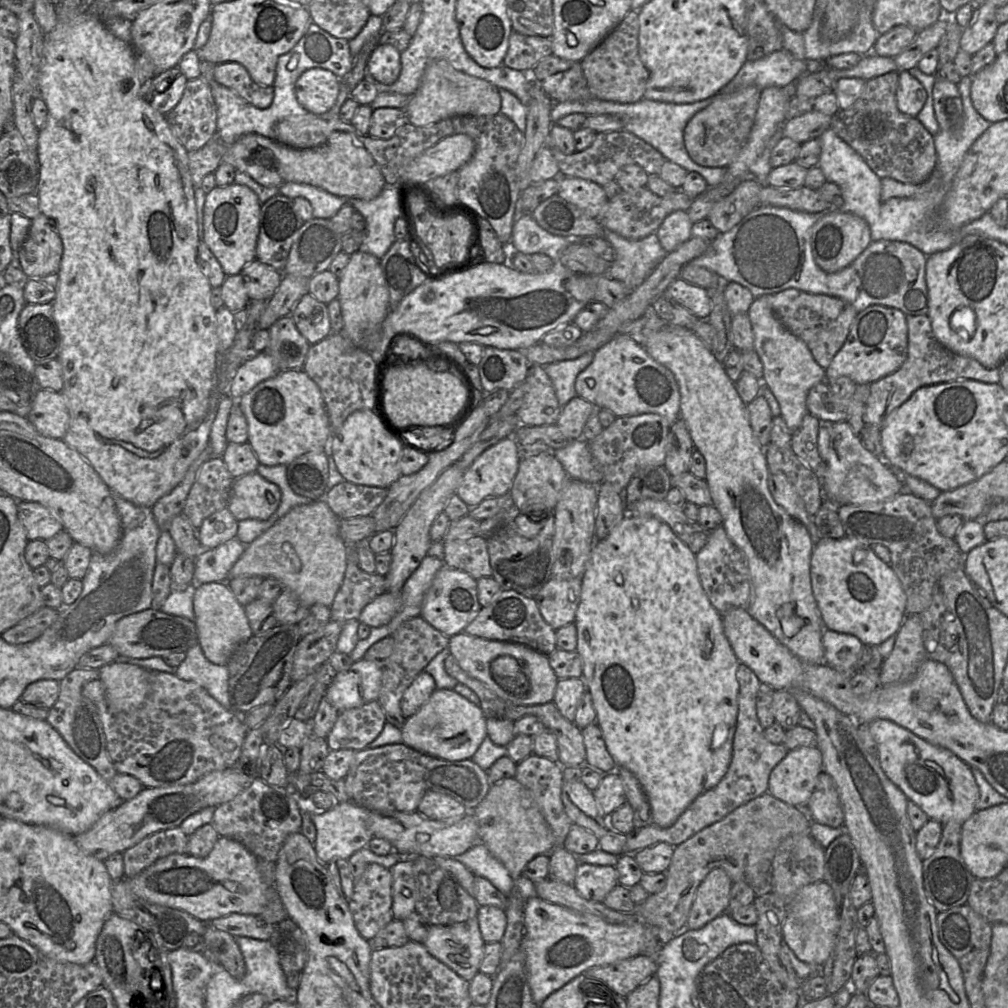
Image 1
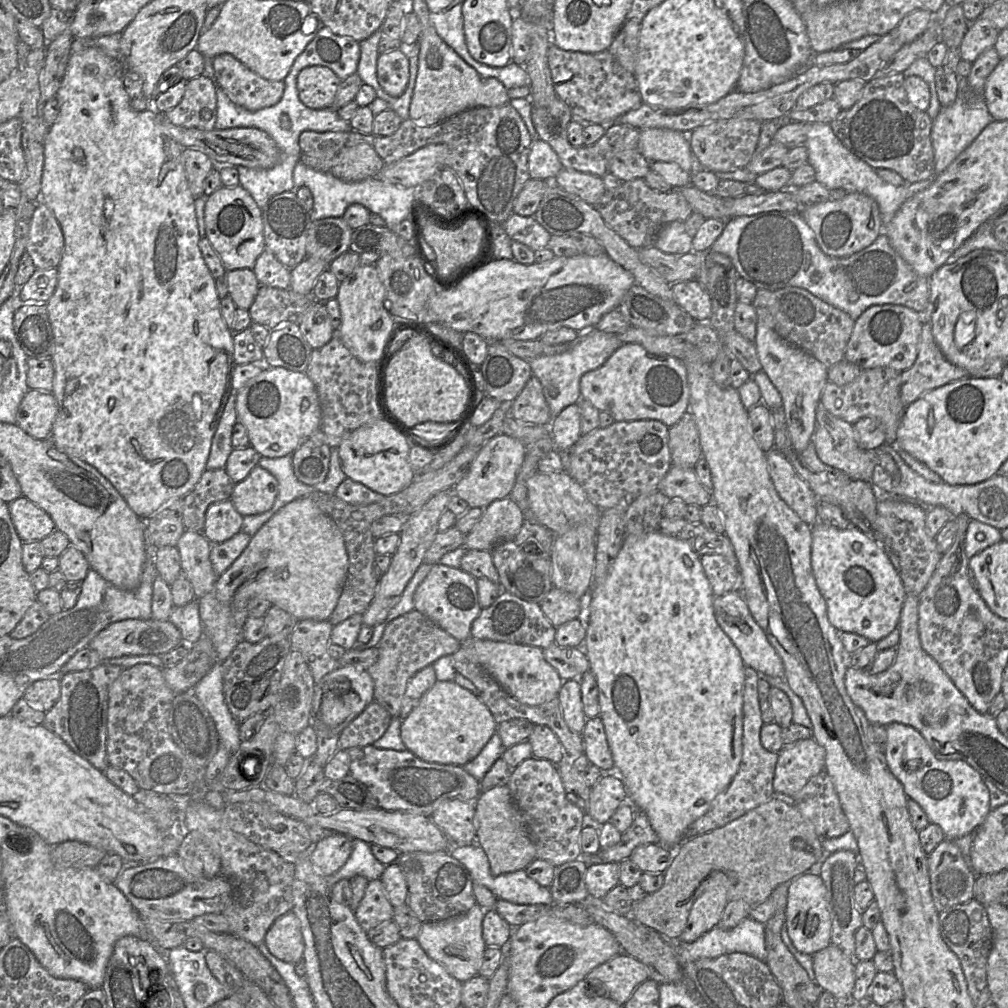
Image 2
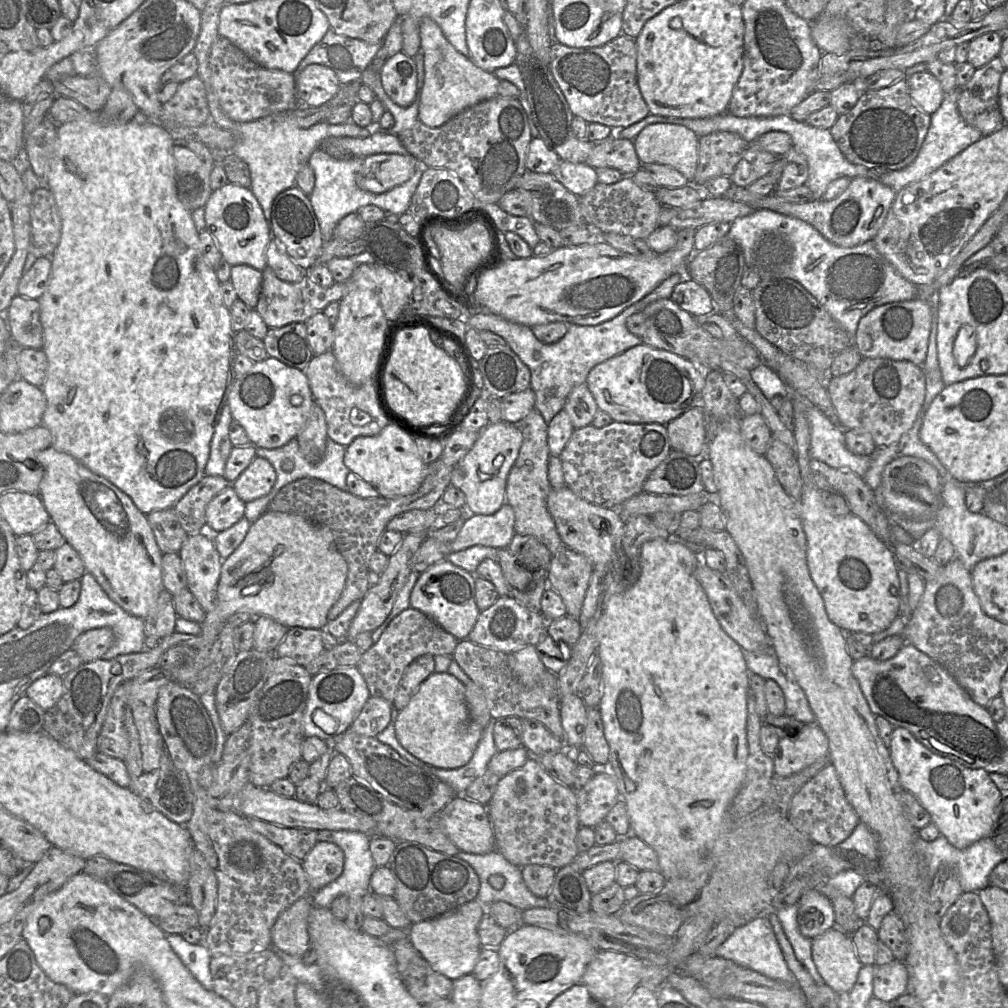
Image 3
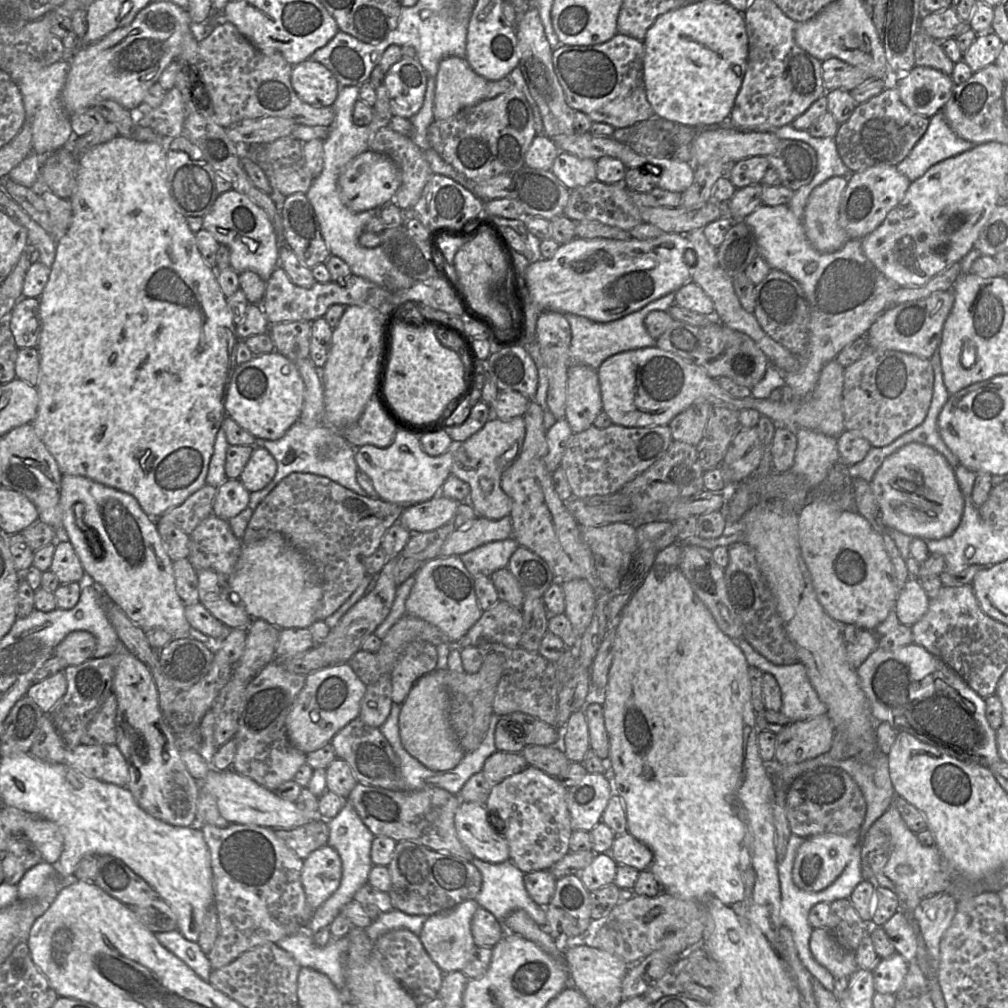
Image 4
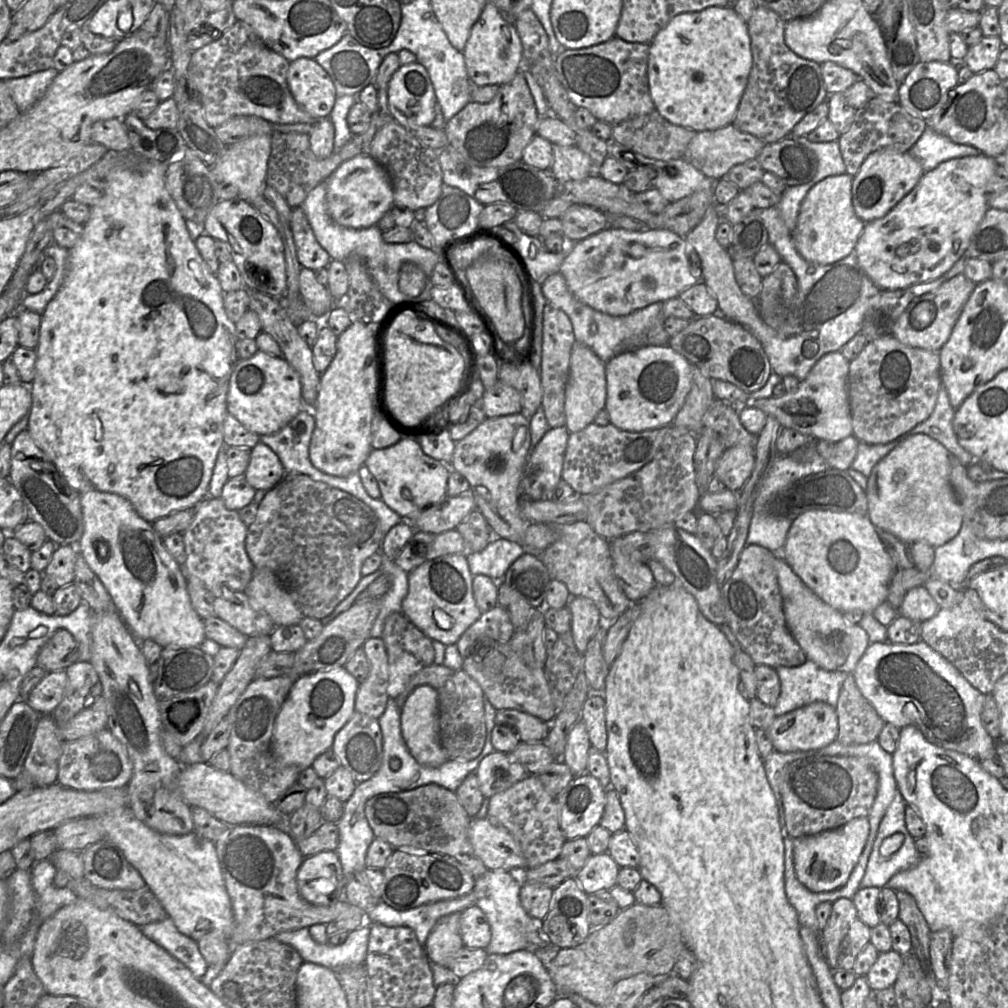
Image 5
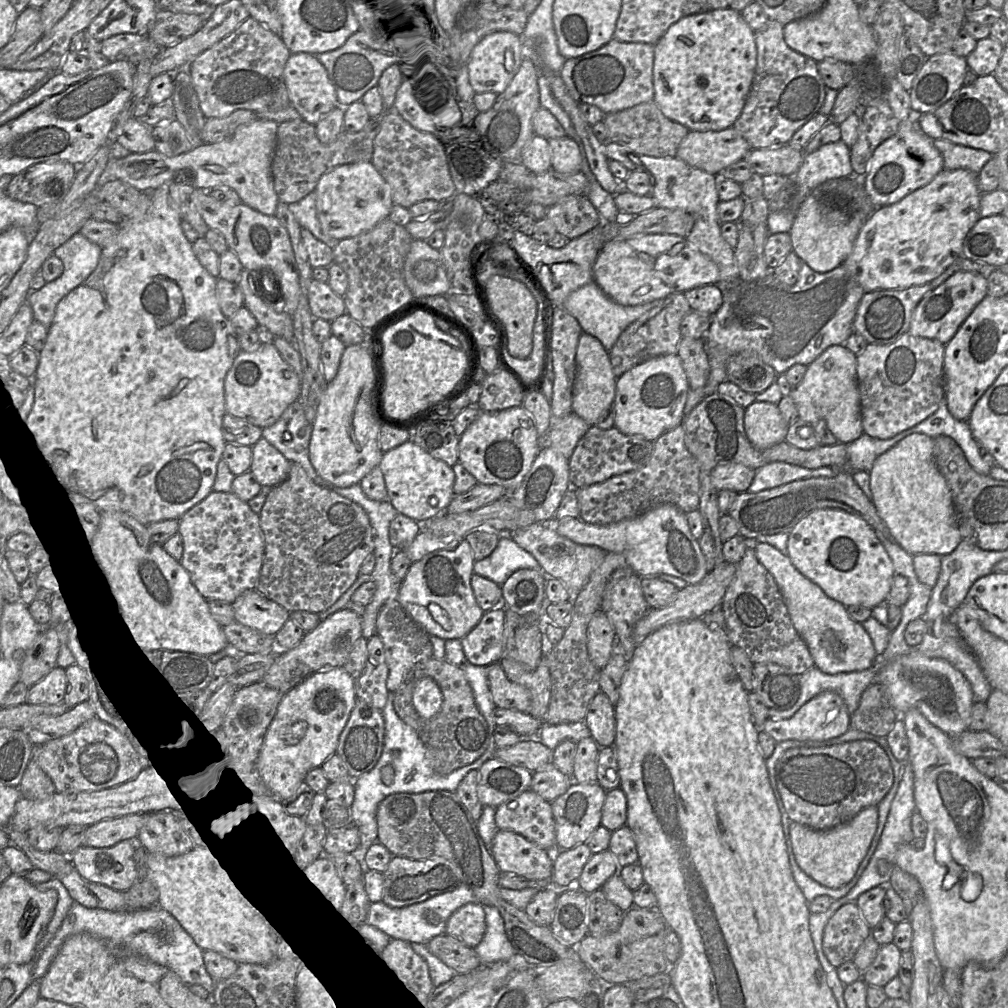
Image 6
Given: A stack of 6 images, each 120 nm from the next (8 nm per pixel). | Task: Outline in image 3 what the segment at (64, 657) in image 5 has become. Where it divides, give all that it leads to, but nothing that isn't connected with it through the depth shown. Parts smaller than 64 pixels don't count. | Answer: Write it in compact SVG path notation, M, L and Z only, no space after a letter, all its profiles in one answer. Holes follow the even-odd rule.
M110 628L92 629L82 633L74 642L72 649L83 663L101 659L114 644L115 636Z

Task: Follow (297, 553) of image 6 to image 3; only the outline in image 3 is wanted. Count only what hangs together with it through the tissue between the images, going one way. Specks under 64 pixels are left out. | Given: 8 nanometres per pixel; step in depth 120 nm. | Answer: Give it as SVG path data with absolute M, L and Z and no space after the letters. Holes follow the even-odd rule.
M440 458L428 465L428 475L413 494L398 498L360 498L348 491L317 478L295 480L280 489L269 503L267 510L301 515L308 520L328 527L334 537L336 548L347 563L348 573L338 600L327 614L328 621L336 619L352 602L361 600L368 589L369 560L378 549L378 541L388 522L395 516L413 509L427 510L441 507L441 498L451 485L454 467L445 465Z

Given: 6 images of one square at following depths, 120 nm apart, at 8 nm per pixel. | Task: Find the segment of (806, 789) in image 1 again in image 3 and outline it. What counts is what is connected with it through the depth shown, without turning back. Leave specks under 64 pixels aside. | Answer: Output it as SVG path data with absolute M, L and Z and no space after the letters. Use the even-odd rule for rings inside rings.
M815 722L804 724L795 734L779 739L773 754L774 774L786 777L823 757L828 757L828 738Z

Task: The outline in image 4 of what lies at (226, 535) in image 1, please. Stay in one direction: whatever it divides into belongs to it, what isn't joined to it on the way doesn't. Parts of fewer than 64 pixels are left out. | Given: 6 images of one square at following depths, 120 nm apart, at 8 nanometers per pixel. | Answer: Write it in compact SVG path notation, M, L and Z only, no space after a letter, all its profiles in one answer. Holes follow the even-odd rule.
M227 479L217 489L213 503L213 514L223 520L230 520L248 507L250 492L239 479Z

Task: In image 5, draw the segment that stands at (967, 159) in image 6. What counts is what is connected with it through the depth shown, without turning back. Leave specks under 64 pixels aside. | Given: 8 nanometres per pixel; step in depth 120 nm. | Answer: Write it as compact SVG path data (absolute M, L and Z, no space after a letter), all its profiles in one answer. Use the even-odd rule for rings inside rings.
M928 125L908 152L921 163L925 172L934 169L944 161L977 156L982 153L974 146L952 141L947 136L937 133Z

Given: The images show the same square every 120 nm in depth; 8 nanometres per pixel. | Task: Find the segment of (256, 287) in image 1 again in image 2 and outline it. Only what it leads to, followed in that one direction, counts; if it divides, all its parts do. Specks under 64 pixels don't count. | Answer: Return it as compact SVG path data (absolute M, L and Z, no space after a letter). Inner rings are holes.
M266 249L257 258L253 268L260 285L278 289L290 288L291 270Z

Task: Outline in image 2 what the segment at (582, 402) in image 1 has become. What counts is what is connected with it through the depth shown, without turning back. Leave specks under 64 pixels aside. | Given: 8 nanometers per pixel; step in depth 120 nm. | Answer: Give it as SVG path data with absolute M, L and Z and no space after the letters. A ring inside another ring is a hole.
M578 403L565 407L550 422L550 435L554 447L569 450L581 436L580 408Z

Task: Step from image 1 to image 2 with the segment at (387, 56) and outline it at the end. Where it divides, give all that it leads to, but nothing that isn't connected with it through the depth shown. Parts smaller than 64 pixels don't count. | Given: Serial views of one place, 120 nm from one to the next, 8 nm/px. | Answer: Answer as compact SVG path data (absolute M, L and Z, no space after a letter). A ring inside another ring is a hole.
M404 46L379 55L377 80L390 96L399 97L404 93L409 75L409 59Z

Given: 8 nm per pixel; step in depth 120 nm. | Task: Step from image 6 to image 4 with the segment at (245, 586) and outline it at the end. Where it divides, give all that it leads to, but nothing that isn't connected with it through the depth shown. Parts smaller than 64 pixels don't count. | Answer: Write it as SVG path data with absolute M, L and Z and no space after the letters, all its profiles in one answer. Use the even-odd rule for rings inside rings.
M212 513L189 535L187 559L196 572L213 570L228 577L241 549L242 541L233 534L229 521Z

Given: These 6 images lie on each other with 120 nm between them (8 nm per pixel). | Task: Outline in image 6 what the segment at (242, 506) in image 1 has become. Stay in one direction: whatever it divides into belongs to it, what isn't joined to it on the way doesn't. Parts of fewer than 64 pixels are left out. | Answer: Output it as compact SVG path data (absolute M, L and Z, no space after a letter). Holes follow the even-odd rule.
M260 438L252 446L252 461L249 471L262 488L273 488L288 477L291 462L266 439Z

